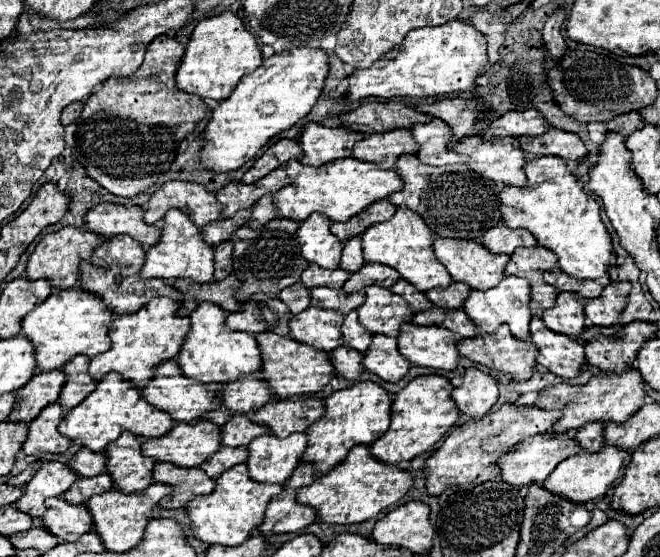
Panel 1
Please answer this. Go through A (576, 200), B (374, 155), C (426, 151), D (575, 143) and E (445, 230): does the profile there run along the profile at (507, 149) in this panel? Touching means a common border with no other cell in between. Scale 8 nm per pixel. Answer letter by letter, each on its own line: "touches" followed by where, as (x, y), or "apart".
A: touches (523, 174)
B: apart
C: touches (457, 153)
D: touches (522, 148)
E: touches (482, 176)

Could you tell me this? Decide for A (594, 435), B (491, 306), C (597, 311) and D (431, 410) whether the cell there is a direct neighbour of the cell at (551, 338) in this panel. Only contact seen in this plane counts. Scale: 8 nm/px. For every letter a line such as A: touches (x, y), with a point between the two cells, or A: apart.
A: apart
B: touches (529, 326)
C: apart
D: apart

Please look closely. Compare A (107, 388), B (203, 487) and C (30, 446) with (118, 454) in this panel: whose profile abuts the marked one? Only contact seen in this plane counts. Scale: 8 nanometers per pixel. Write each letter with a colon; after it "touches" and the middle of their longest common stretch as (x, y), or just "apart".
A: touches (121, 433)
B: touches (153, 472)
C: apart

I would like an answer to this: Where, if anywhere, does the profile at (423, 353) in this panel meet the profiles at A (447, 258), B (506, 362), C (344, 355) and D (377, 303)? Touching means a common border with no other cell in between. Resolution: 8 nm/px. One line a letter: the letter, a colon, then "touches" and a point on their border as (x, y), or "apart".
A: apart
B: touches (456, 348)
C: apart
D: touches (399, 327)

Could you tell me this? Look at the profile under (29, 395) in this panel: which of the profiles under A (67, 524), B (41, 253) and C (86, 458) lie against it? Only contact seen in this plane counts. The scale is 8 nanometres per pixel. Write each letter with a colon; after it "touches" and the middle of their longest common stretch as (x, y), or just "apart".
A: apart
B: apart
C: apart

